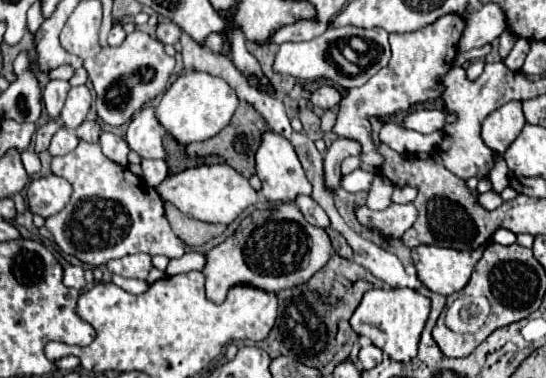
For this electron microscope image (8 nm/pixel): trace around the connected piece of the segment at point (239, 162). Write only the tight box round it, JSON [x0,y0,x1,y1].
[186,102,268,178]

